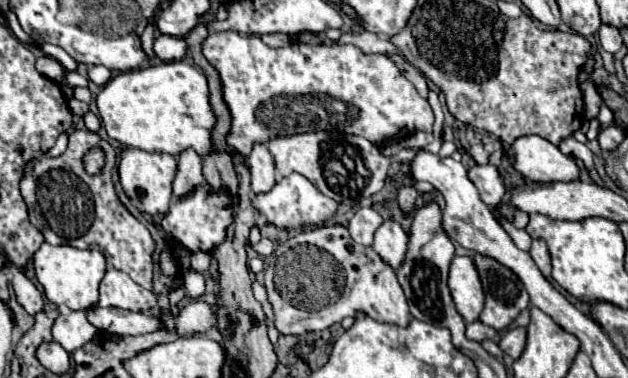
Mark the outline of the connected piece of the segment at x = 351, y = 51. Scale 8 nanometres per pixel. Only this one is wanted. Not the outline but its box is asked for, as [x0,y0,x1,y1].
[203,32,433,156]

